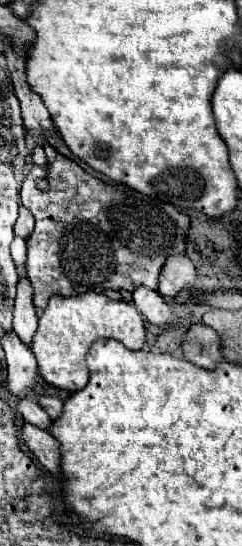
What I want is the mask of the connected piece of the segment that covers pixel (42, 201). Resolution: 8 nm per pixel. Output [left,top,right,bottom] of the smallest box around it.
[20,144,190,310]

